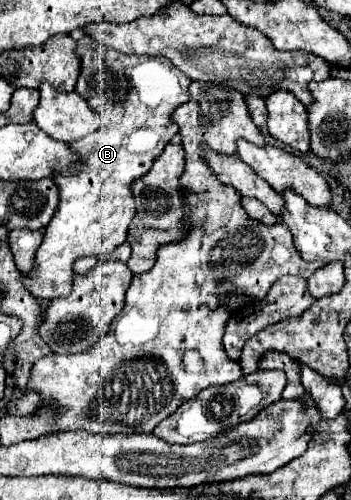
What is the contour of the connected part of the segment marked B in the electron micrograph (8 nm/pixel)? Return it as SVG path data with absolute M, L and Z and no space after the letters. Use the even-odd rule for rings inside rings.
M90 36L78 40L78 54L82 72L74 92L90 104L104 124L96 132L68 144L80 166L76 174L52 174L60 190L60 208L46 226L44 242L36 252L34 276L22 276L24 286L36 298L46 300L72 292L74 260L112 254L114 248L126 242L128 226L136 216L130 186L150 170L154 158L178 132L170 116L180 104L190 100L186 96L190 78L164 58L118 54ZM152 70L156 70L156 78L152 78Z

